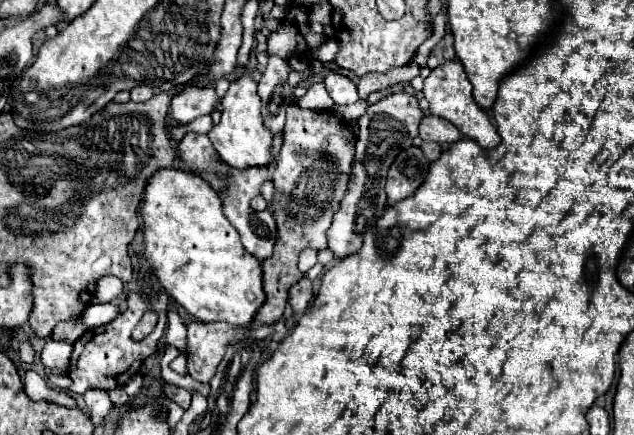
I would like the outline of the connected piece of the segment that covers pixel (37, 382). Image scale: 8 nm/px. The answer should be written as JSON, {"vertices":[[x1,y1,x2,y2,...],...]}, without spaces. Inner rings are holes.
{"vertices":[[26,371,24,375,24,391,26,395,32,399,32,401,51,401,54,403,60,403,60,405,66,405,66,407,78,407,76,399,72,399,70,395,66,393,58,393,54,389,50,389,46,385,46,379,40,377,38,373,34,371]]}

